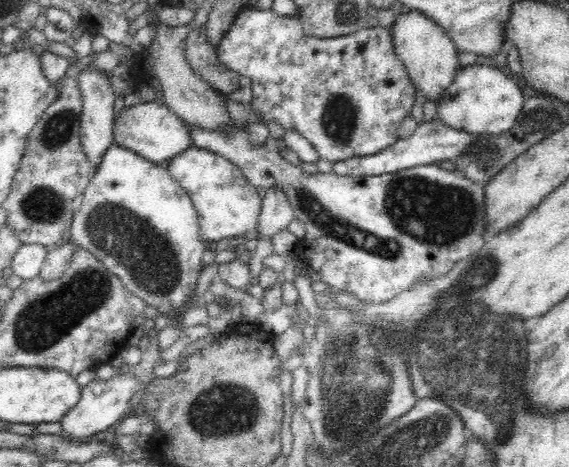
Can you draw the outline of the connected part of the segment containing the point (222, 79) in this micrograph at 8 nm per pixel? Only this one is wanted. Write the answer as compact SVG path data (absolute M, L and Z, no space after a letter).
M205 26L189 32L189 38L185 40L185 55L194 72L221 93L239 89L239 75L219 63L216 49L207 44Z

